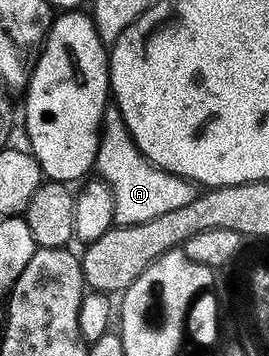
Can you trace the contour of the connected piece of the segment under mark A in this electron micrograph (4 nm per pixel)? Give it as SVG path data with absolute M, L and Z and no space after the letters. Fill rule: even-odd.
M115 104L109 105L104 112L100 127L100 150L96 153L94 170L112 189L114 222L118 226L133 226L154 220L154 216L162 216L162 212L170 212L170 208L182 208L182 204L190 204L194 197L193 183L159 170L140 153Z

